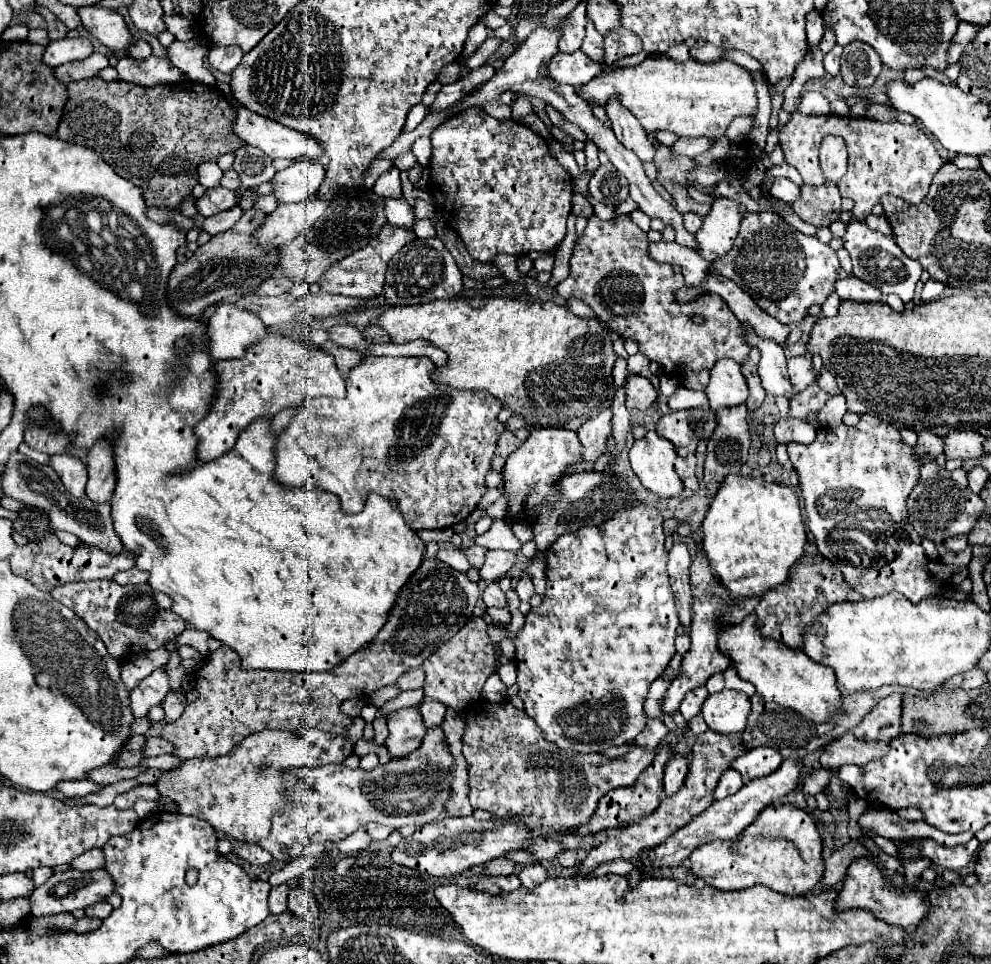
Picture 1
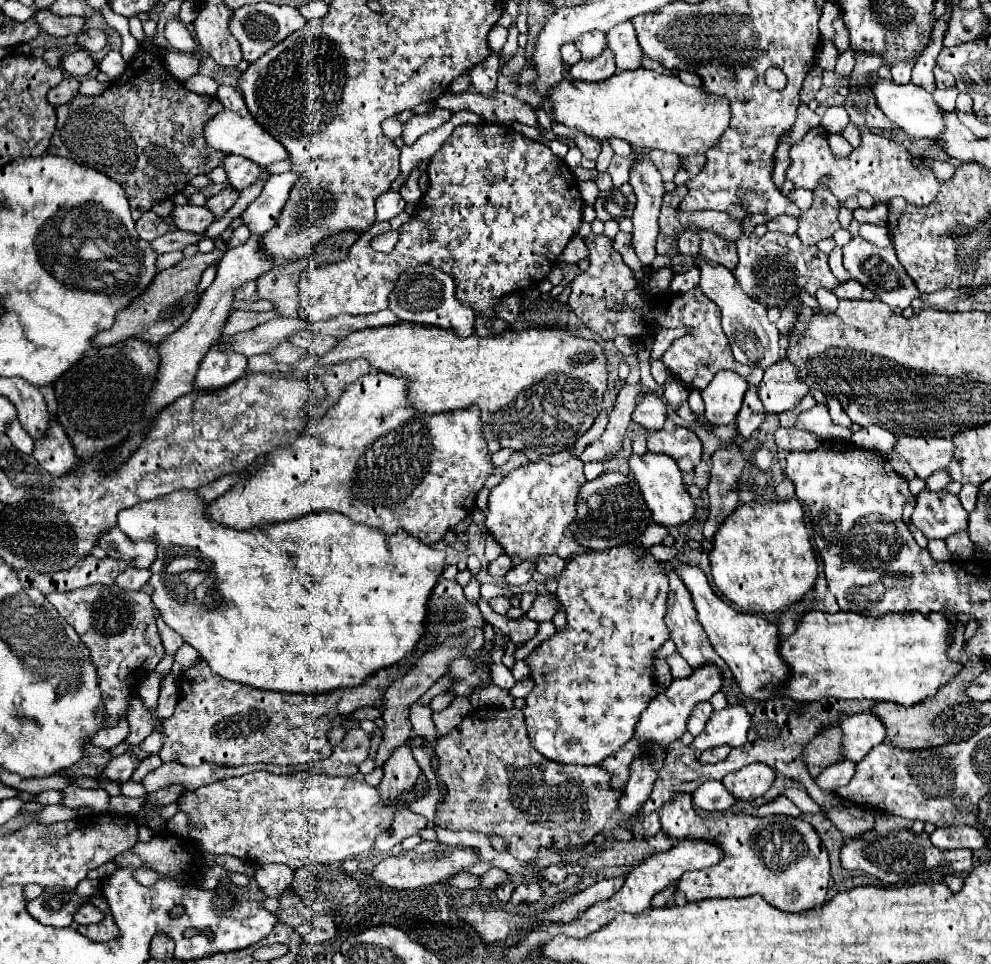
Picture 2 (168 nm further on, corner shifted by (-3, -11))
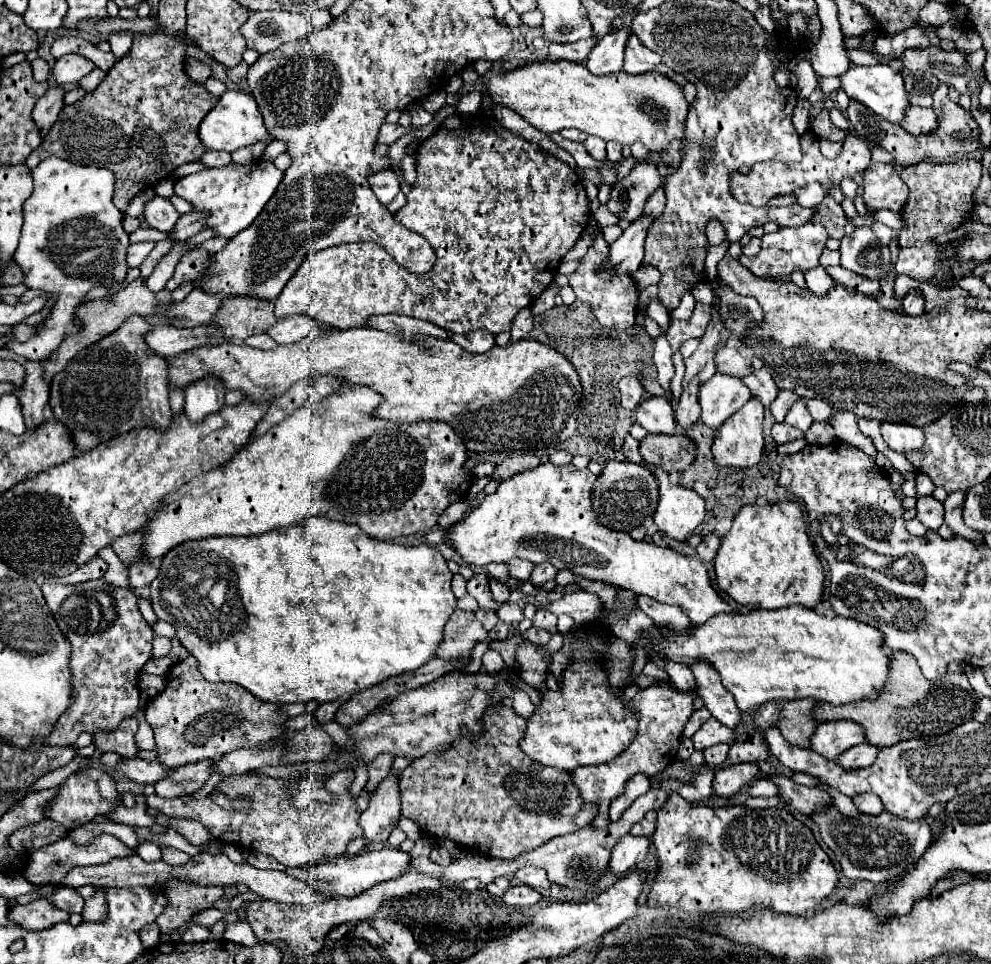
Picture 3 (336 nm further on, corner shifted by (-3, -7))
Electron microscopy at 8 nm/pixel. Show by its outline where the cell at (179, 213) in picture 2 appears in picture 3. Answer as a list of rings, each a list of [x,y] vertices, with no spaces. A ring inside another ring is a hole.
[[[155,196],[151,202],[147,202],[143,218],[147,220],[149,226],[153,226],[157,230],[167,230],[169,232],[179,222],[181,214],[173,208],[173,204],[167,198]]]

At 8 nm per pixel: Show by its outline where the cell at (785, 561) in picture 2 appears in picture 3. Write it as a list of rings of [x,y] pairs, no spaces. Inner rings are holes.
[[[783,500],[767,506],[755,506],[755,504],[743,506],[735,516],[731,530],[723,536],[713,566],[719,588],[727,592],[741,606],[773,610],[773,608],[801,604],[807,608],[815,608],[815,604],[823,596],[823,580],[825,580],[823,566],[807,536],[801,504],[795,500]]]

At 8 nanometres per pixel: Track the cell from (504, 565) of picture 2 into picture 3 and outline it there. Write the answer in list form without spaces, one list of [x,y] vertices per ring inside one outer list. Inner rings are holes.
[[[513,558],[513,560],[507,562],[507,568],[509,568],[509,576],[519,578],[519,580],[529,580],[533,564],[525,562],[525,560],[519,560],[519,558]]]

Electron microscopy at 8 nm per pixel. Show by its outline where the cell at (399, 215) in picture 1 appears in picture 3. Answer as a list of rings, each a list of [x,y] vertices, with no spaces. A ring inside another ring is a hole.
[[[383,170],[379,174],[371,174],[369,176],[369,184],[371,184],[371,190],[375,192],[375,196],[379,198],[379,202],[383,206],[389,206],[389,202],[401,192],[399,188],[399,180],[397,176],[389,170]]]

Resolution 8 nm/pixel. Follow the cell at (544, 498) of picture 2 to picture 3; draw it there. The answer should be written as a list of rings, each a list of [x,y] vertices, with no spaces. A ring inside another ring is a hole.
[[[545,462],[533,470],[523,470],[503,480],[497,492],[485,496],[481,504],[473,508],[473,512],[465,520],[447,530],[447,536],[453,542],[455,550],[461,554],[463,562],[467,564],[485,566],[489,562],[507,562],[511,558],[523,558],[533,564],[551,562],[559,570],[571,570],[573,574],[579,574],[589,580],[615,584],[619,588],[651,596],[659,602],[679,604],[691,618],[693,626],[703,626],[709,618],[717,614],[739,614],[737,608],[729,606],[715,592],[707,576],[707,568],[703,566],[701,560],[695,560],[665,546],[637,542],[627,532],[613,532],[607,530],[605,526],[599,526],[597,516],[591,508],[591,488],[595,478],[597,476],[593,476],[589,470],[577,470],[573,464],[557,466],[553,462]]]

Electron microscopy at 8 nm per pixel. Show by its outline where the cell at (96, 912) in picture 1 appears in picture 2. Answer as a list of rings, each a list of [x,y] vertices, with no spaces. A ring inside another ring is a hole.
[[[83,904],[75,914],[75,922],[77,924],[93,924],[93,922],[99,922],[101,916],[103,916],[103,912],[99,908],[95,908],[93,904]]]

